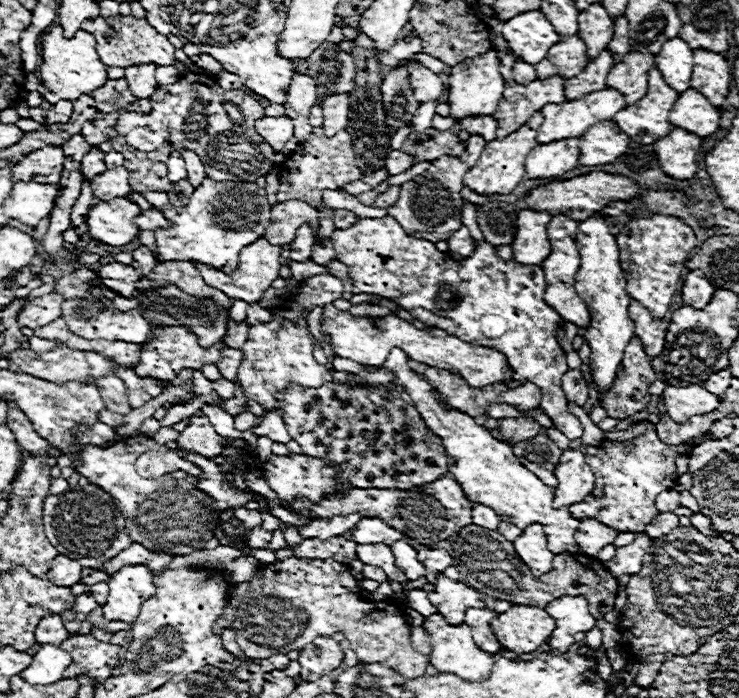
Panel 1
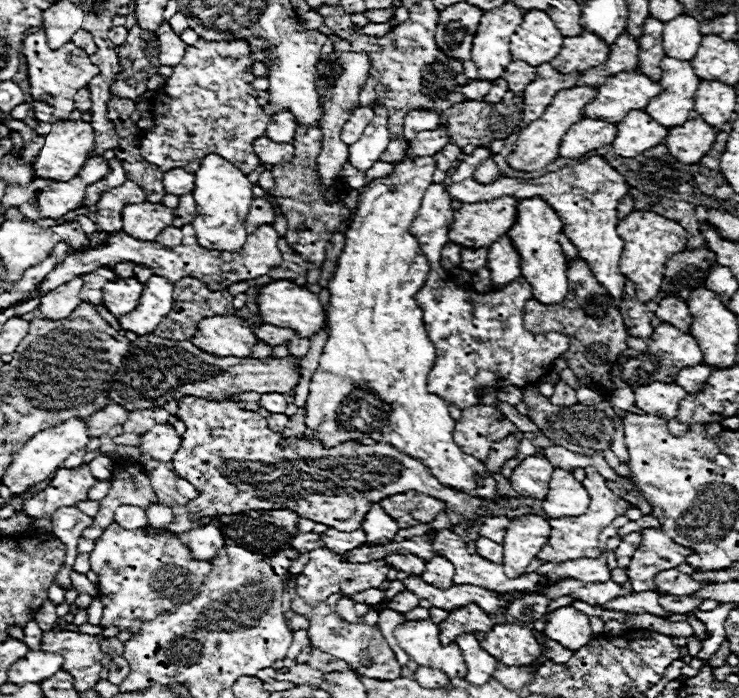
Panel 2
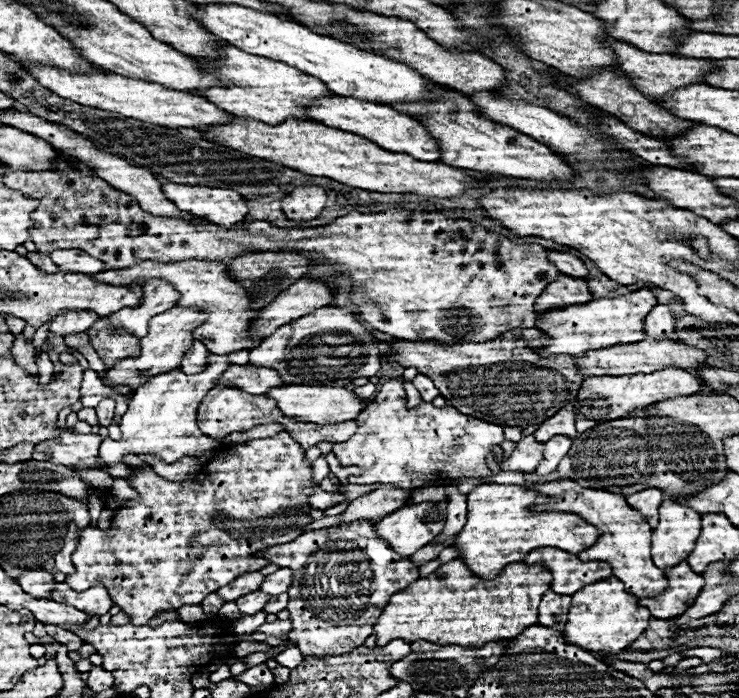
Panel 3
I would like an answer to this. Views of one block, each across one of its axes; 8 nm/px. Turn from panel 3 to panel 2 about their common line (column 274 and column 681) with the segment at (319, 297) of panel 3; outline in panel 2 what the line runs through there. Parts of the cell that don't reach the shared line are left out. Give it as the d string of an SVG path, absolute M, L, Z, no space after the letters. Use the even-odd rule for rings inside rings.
M666 296L660 300L658 310L656 310L656 318L660 322L676 326L682 332L686 332L692 324L692 314L688 310L688 304L682 298L674 298L674 296Z

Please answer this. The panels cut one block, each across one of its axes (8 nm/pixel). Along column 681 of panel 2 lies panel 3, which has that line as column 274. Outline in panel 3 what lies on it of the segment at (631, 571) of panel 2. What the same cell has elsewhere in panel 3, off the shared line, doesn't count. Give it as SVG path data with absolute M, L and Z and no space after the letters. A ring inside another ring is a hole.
M350 522L348 526L332 526L322 530L312 530L300 534L296 540L270 546L256 556L270 560L282 568L290 568L294 574L292 586L288 588L288 606L292 630L288 632L288 640L300 648L302 656L336 656L352 652L354 648L362 646L364 640L372 634L372 626L380 616L380 610L390 602L392 594L408 588L408 584L418 580L418 566L410 564L408 558L390 560L374 564L370 560L364 562L326 562L316 558L318 552L330 552L328 540L358 540L358 538L376 538L372 536L374 522ZM324 546L324 550L320 548ZM310 554L310 558L308 558Z

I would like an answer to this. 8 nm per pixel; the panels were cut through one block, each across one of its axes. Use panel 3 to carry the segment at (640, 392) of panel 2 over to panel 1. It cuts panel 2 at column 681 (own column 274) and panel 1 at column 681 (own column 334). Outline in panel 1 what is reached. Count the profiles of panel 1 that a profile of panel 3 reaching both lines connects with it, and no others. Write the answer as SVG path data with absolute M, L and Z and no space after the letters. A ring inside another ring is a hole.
M702 384L666 386L662 398L666 404L666 414L678 424L688 422L688 418L696 414L708 414L720 406L720 398L710 394Z

